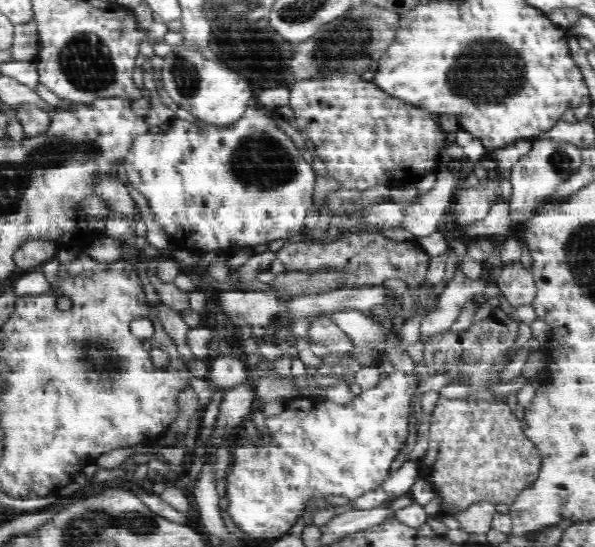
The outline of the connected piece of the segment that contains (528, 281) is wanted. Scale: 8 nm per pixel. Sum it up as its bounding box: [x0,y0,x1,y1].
[495,262,537,307]

